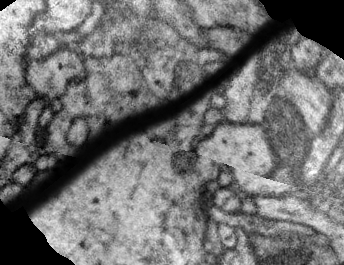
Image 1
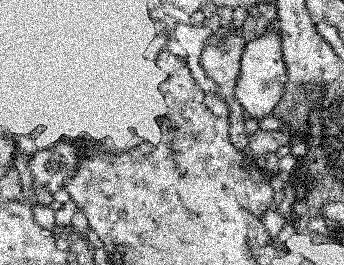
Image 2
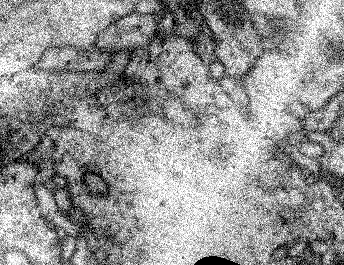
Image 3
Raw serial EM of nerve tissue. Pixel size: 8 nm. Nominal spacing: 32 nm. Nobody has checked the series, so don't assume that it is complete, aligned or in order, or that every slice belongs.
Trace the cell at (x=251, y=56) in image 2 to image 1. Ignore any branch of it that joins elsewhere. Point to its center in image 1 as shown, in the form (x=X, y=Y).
(x=239, y=153)

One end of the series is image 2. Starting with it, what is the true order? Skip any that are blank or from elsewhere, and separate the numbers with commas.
2, 3, 1

